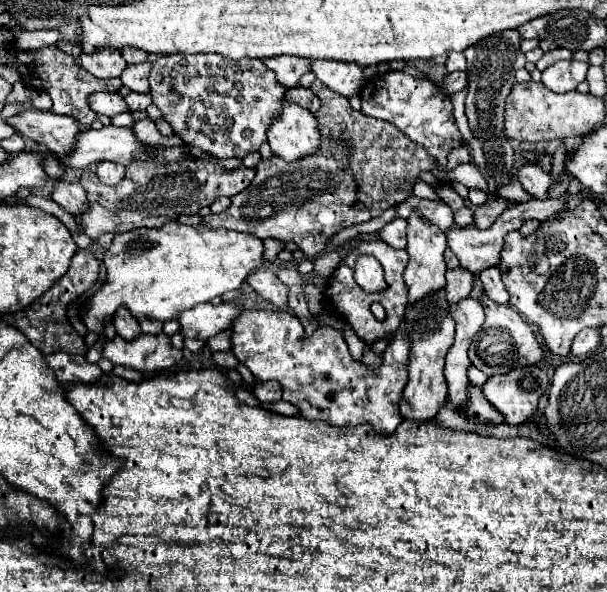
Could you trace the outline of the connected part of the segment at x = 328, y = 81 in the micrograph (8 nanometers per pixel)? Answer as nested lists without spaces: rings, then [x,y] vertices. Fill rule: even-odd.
[[[314,61],[312,71],[326,87],[330,87],[334,93],[340,93],[344,97],[358,95],[366,83],[362,67],[354,63]]]

